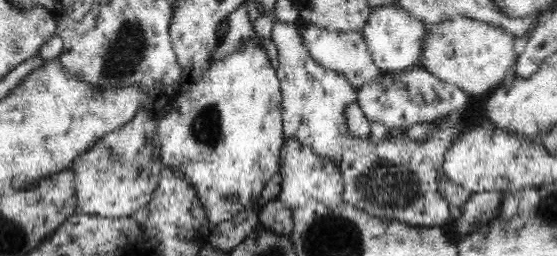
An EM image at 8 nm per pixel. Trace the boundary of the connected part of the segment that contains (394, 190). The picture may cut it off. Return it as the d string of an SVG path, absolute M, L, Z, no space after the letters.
M294 23L276 24L271 31L271 40L278 48L277 77L282 91L283 135L286 139L296 139L308 147L315 155L324 158L330 165L338 167L342 173L346 203L360 208L371 217L386 221L400 221L410 227L440 227L451 219L448 201L438 192L438 170L442 168L446 151L459 136L458 124L442 126L440 132L429 134L418 142L404 137L392 138L388 142L375 143L371 138L362 139L348 131L345 110L357 103L357 90L346 75L320 66L304 45L298 26Z

